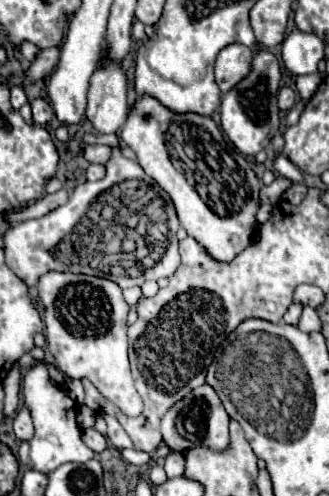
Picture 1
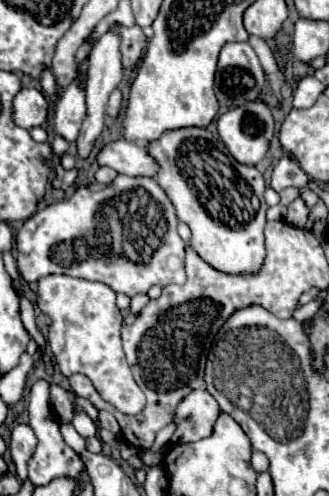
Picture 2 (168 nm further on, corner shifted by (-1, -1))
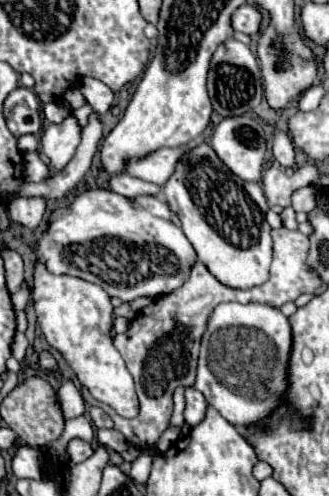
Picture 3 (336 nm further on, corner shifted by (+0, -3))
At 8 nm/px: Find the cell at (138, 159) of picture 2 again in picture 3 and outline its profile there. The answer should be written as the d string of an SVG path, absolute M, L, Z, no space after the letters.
M188 145L174 147L174 149L158 149L158 151L154 151L152 155L144 157L144 159L138 159L138 161L128 163L128 173L132 177L140 177L144 181L164 185L170 179L170 175L174 173L178 161L188 151L190 151Z

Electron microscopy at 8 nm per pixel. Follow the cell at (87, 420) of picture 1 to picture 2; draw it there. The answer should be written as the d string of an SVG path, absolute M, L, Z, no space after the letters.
M85 411L75 413L75 417L73 417L71 423L73 423L75 431L77 431L79 435L83 435L85 439L91 437L91 435L97 435L97 425L91 421L91 417L89 417Z

